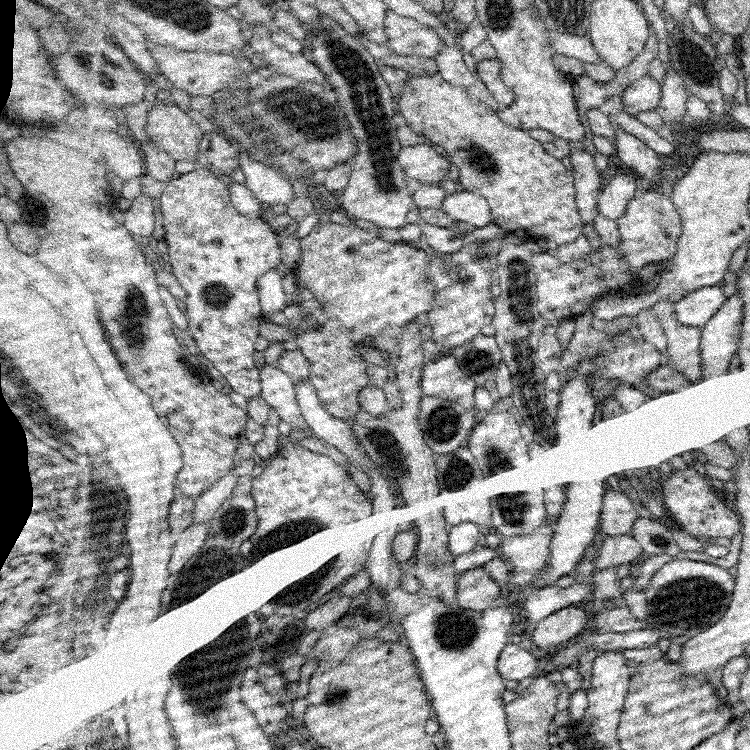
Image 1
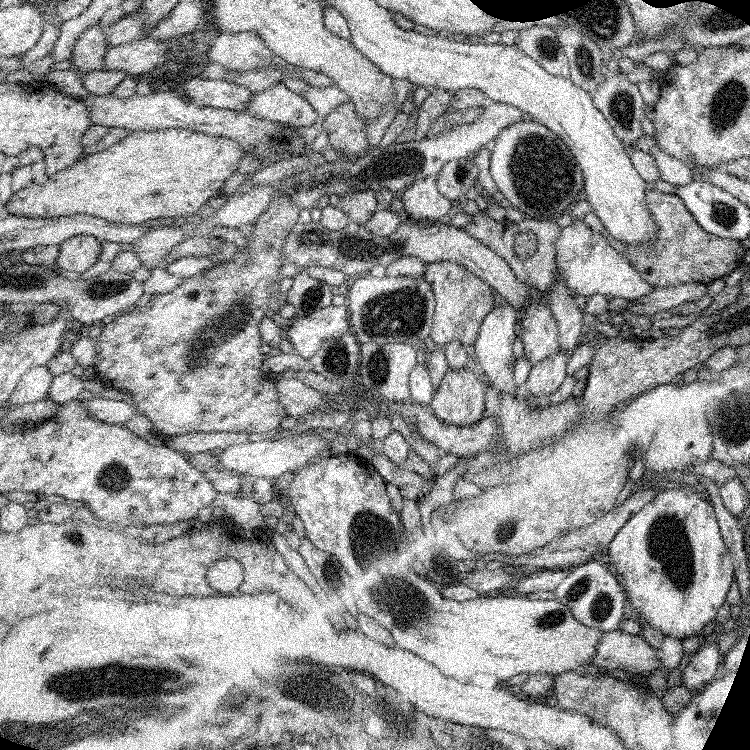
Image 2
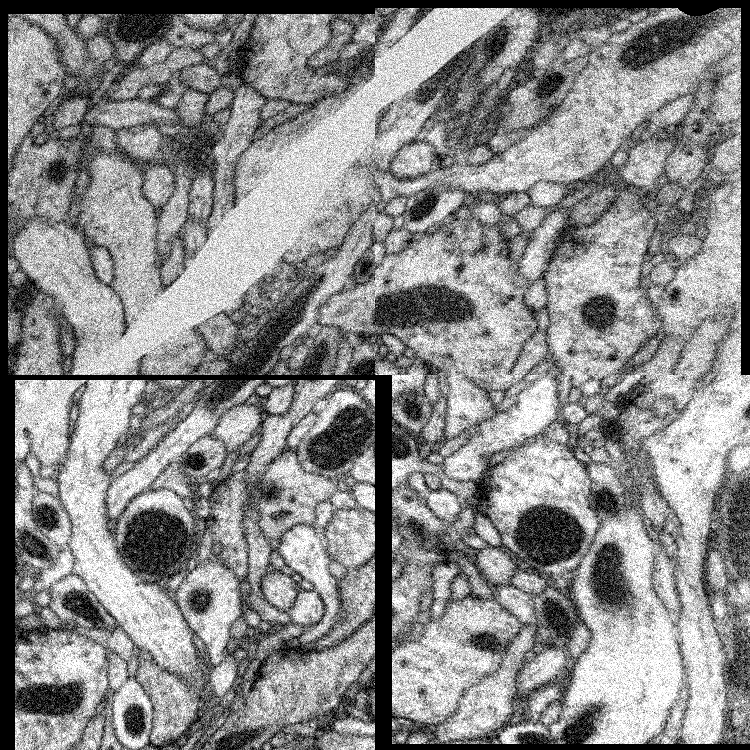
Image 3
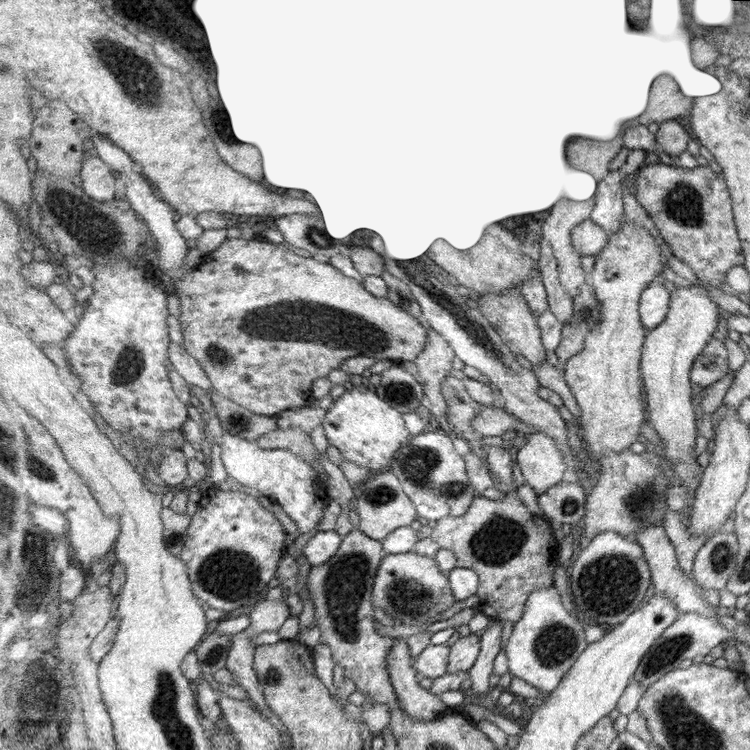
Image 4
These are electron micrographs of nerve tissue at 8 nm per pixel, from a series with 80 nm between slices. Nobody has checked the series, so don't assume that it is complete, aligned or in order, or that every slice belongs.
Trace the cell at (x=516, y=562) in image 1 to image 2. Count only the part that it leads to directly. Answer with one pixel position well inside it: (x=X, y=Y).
(x=461, y=302)

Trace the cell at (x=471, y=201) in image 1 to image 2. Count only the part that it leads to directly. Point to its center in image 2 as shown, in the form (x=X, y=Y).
(x=152, y=247)

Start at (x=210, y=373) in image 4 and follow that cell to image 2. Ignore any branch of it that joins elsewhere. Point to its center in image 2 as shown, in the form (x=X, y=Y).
(x=190, y=353)

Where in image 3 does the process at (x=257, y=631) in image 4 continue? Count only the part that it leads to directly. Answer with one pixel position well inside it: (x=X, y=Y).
(x=495, y=567)

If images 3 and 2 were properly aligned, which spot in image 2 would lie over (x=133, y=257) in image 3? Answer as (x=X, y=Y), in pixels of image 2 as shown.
(x=319, y=46)

